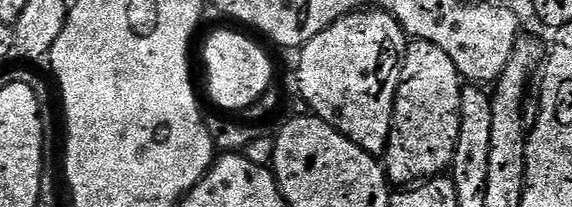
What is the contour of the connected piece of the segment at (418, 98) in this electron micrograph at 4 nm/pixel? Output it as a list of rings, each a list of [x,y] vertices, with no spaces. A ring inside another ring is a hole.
[[[412,40],[404,59],[404,74],[396,92],[392,115],[392,137],[382,163],[393,185],[415,186],[447,173],[458,146],[462,77],[458,66],[450,62],[434,42]]]

